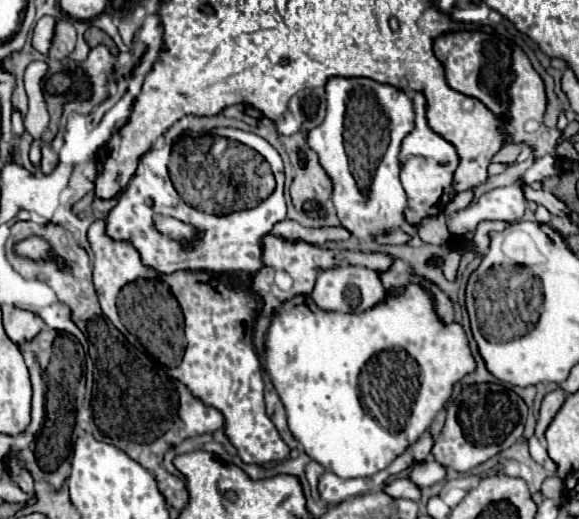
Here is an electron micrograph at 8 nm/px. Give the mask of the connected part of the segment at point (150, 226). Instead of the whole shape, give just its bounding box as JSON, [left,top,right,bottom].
[107,129,287,273]

